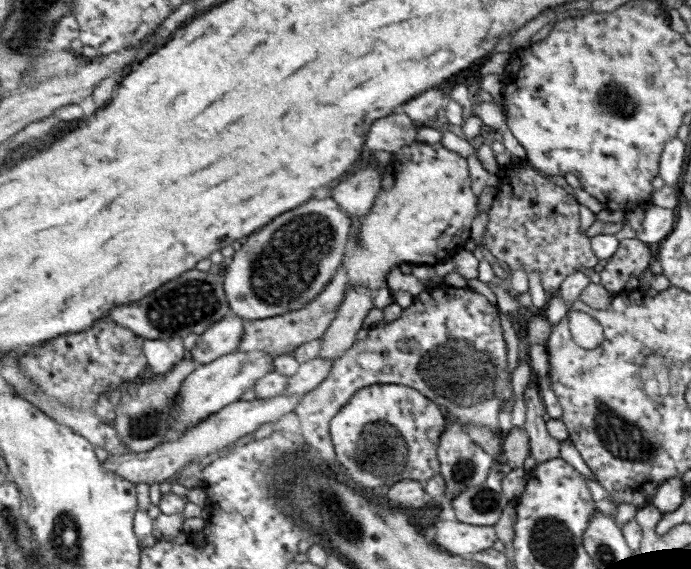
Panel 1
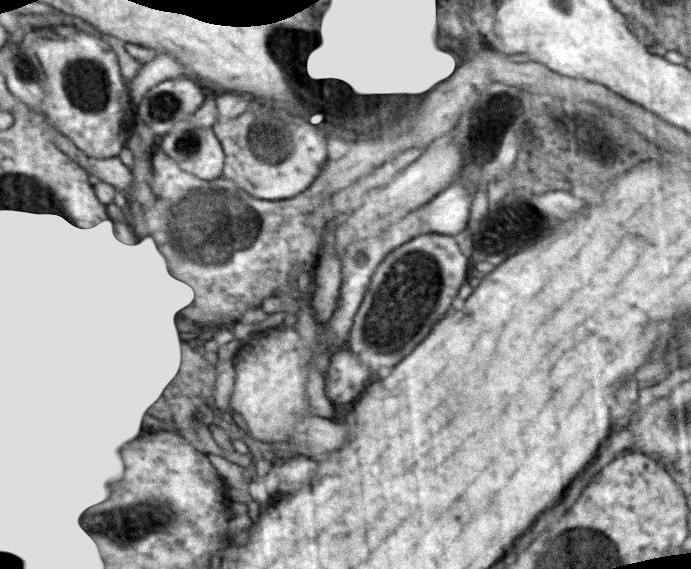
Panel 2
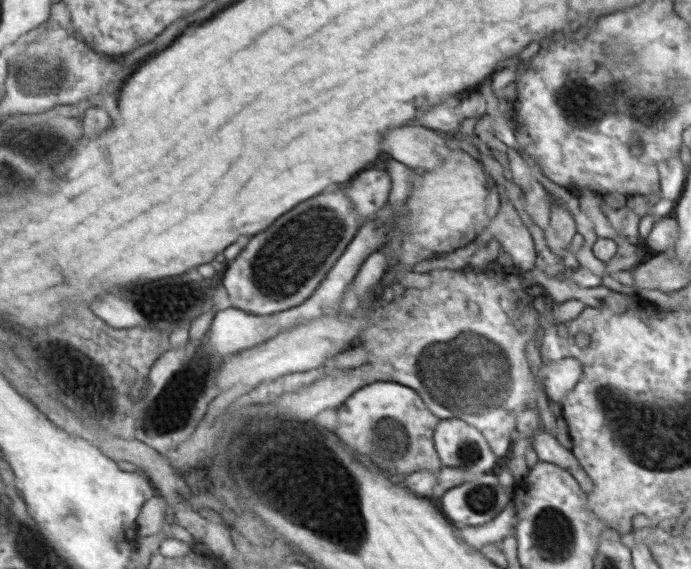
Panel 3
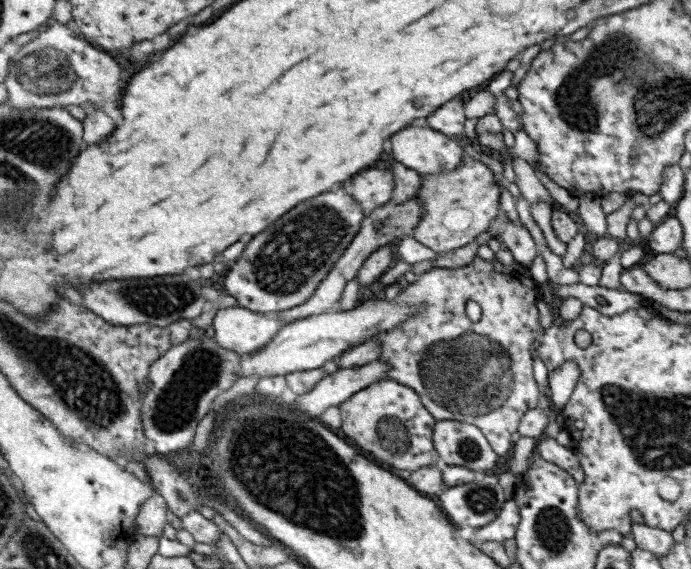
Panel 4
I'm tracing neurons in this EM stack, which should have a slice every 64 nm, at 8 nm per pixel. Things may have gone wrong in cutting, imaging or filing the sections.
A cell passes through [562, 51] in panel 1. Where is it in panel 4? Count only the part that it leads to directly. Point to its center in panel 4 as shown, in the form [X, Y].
[649, 59]

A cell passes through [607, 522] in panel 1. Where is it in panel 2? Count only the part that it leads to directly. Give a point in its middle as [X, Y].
[24, 75]

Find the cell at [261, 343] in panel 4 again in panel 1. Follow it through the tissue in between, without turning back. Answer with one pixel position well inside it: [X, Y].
[225, 337]

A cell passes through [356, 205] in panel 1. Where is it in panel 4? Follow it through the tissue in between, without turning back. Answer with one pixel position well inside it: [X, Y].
[374, 189]

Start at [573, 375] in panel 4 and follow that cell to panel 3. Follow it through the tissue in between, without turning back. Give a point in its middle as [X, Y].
[561, 378]

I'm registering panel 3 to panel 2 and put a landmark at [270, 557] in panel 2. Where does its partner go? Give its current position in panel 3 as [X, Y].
[480, 36]

